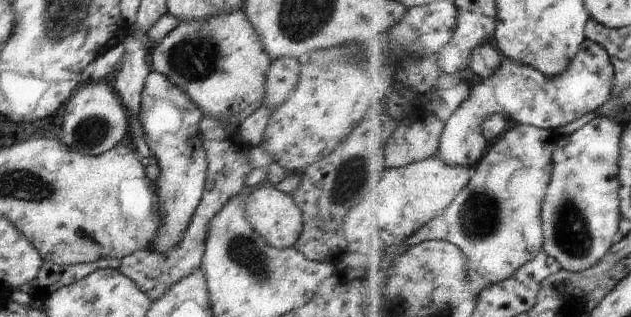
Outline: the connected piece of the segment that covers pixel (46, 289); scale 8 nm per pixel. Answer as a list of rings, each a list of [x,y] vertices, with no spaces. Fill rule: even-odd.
[[[99,258],[87,264],[66,266],[43,262],[37,277],[18,287],[18,290],[29,293],[34,299],[46,300],[54,291],[70,286],[94,271],[105,268],[118,269],[119,264],[120,261],[115,258]]]

